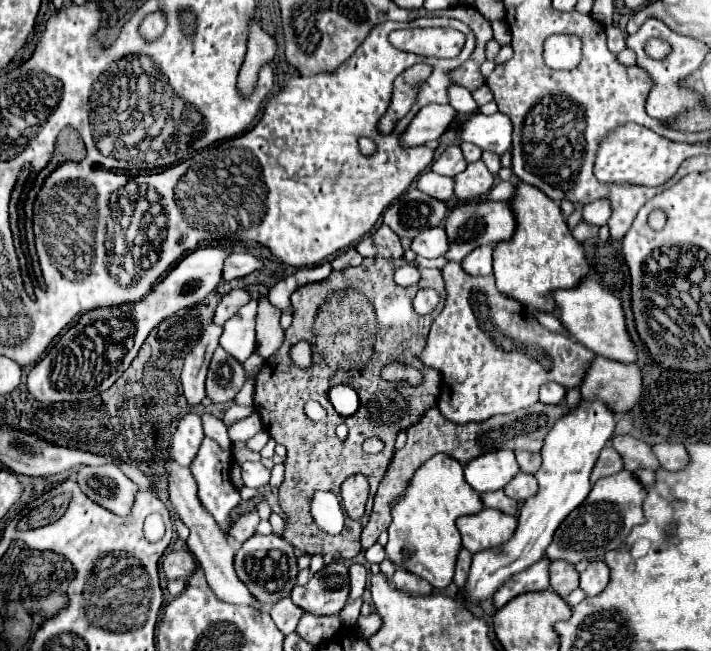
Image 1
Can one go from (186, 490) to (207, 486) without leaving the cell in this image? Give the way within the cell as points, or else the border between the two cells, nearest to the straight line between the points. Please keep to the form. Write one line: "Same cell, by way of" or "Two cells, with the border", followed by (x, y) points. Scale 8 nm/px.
Two cells, with the border (189, 467), (192, 471), (192, 476), (197, 482), (199, 501), (202, 503), (203, 509), (206, 509), (207, 513), (211, 514)

